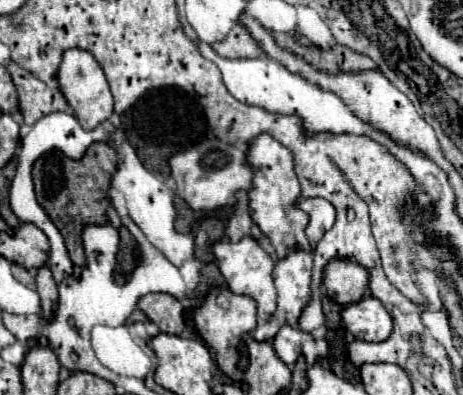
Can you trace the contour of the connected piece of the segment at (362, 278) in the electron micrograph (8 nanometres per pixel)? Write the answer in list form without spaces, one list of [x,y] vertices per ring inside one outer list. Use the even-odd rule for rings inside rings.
[[[330,260],[324,266],[322,282],[328,298],[346,306],[362,298],[368,286],[368,272],[354,260]]]

